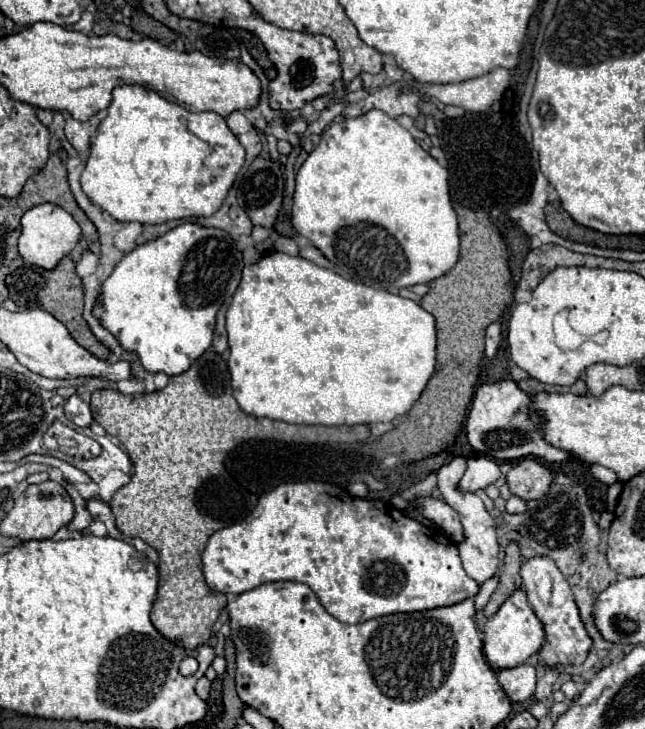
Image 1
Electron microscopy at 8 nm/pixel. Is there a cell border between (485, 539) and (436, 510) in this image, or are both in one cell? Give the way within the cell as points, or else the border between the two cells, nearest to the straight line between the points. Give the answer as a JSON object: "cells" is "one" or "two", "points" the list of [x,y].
{"cells":"two","points":[[443,500],[445,500],[447,505],[455,509],[463,524],[465,540],[458,544]]}

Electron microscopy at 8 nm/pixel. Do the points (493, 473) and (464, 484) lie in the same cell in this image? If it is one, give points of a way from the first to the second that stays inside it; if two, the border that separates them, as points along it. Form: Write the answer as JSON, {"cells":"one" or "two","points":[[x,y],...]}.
{"cells":"one","points":[[472,472]]}

